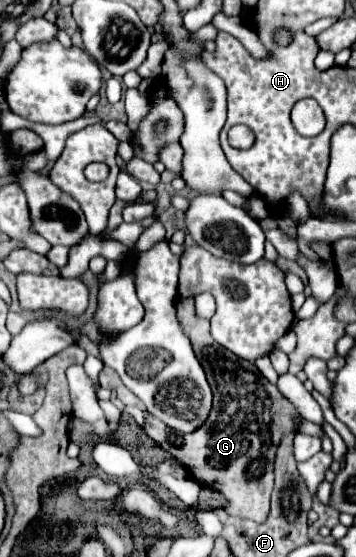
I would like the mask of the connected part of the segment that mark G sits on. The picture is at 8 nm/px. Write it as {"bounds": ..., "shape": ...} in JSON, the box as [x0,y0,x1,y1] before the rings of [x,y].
{"bounds":[144,299,298,523],"shape":[[[180,299],[176,313],[200,365],[206,371],[210,387],[214,389],[214,407],[210,421],[190,435],[176,433],[162,425],[162,421],[156,421],[156,417],[148,417],[144,431],[180,465],[184,465],[200,485],[220,491],[230,501],[228,515],[264,523],[270,513],[270,493],[274,485],[274,445],[278,445],[278,437],[282,437],[286,429],[296,431],[292,417],[298,415],[298,411],[254,363],[234,357],[234,353],[212,339],[208,331],[210,323],[194,315],[194,299]]]}

